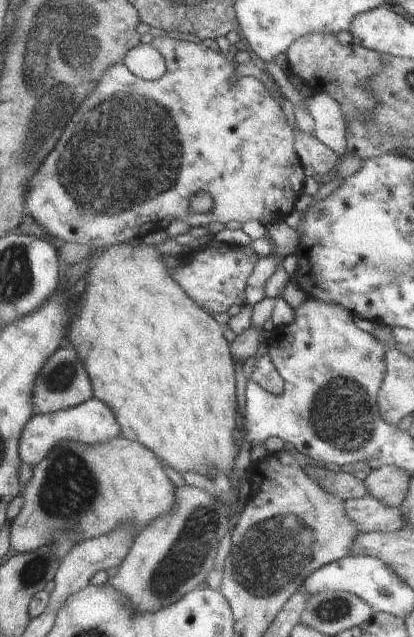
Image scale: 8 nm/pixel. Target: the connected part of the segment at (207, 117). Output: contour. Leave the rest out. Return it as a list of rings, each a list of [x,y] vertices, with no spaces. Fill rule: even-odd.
[[[156,37],[153,46],[158,49],[167,64],[167,73],[155,81],[146,81],[137,75],[133,75],[123,62],[113,63],[111,67],[105,69],[101,75],[95,91],[87,95],[86,99],[80,104],[79,123],[71,125],[67,133],[61,135],[56,147],[47,155],[43,161],[41,169],[31,177],[28,193],[25,199],[25,209],[31,215],[41,229],[49,237],[57,237],[67,243],[77,243],[82,245],[93,245],[94,248],[103,249],[120,244],[125,241],[128,243],[132,238],[144,237],[152,232],[167,230],[168,226],[175,220],[183,220],[191,227],[201,227],[201,225],[211,225],[211,223],[224,223],[237,221],[245,224],[249,221],[257,221],[262,225],[272,225],[279,220],[285,220],[293,211],[296,202],[304,192],[304,167],[299,160],[299,155],[294,149],[294,131],[289,126],[287,117],[277,101],[274,94],[268,92],[263,83],[255,77],[245,77],[240,74],[238,67],[229,62],[224,53],[217,53],[202,43],[189,43],[180,39],[169,39],[167,37]],[[199,192],[209,194],[213,200],[213,207],[209,213],[191,213],[190,199]]]

